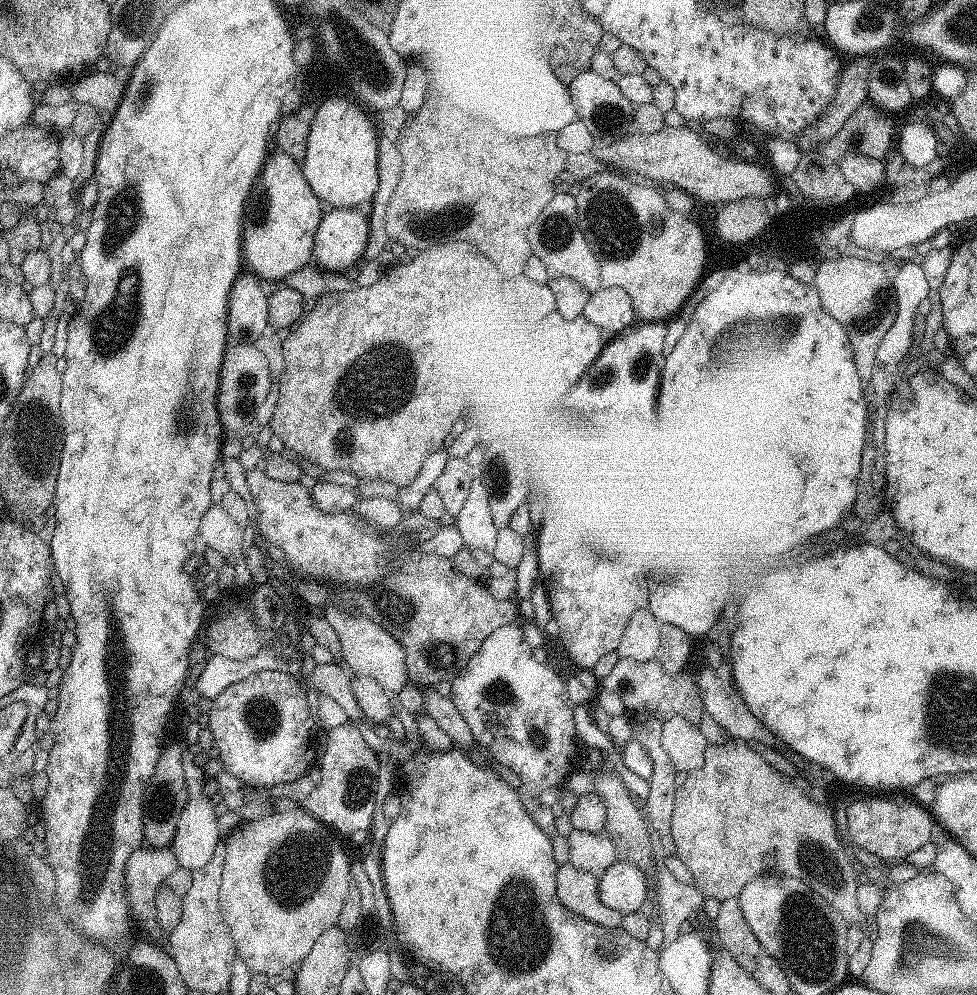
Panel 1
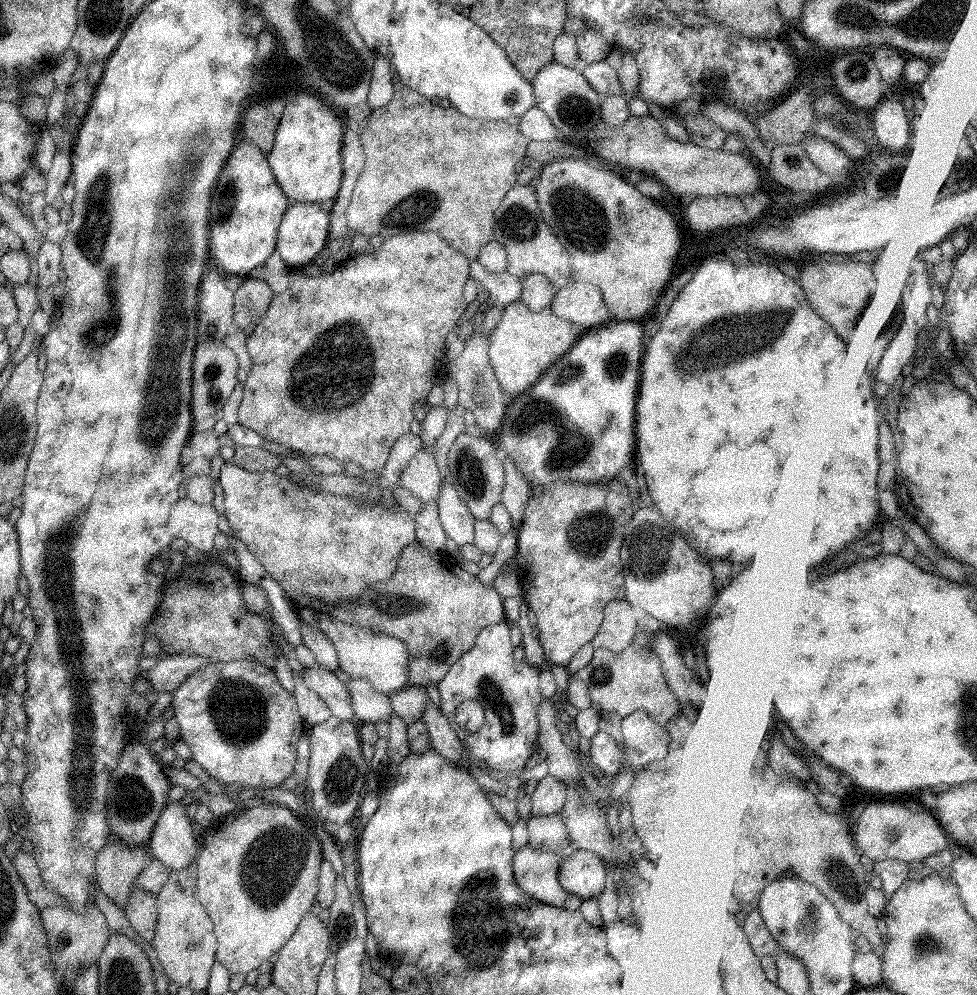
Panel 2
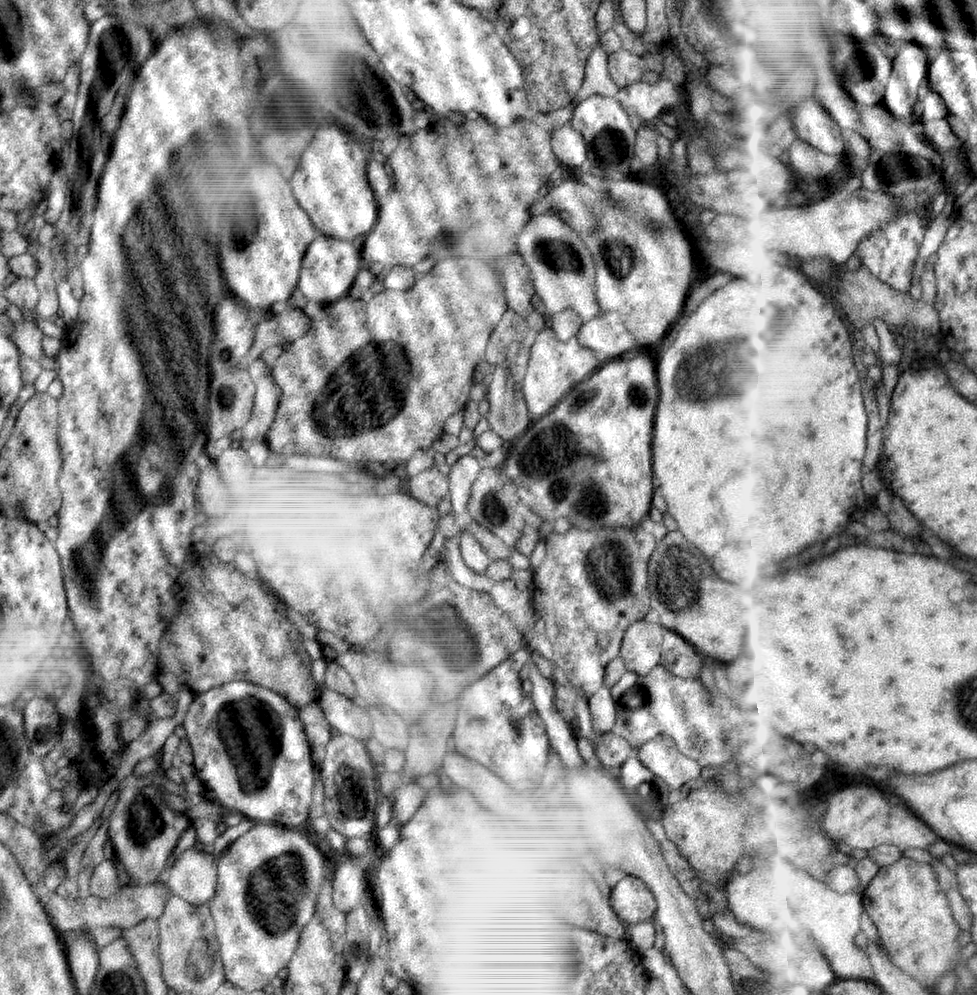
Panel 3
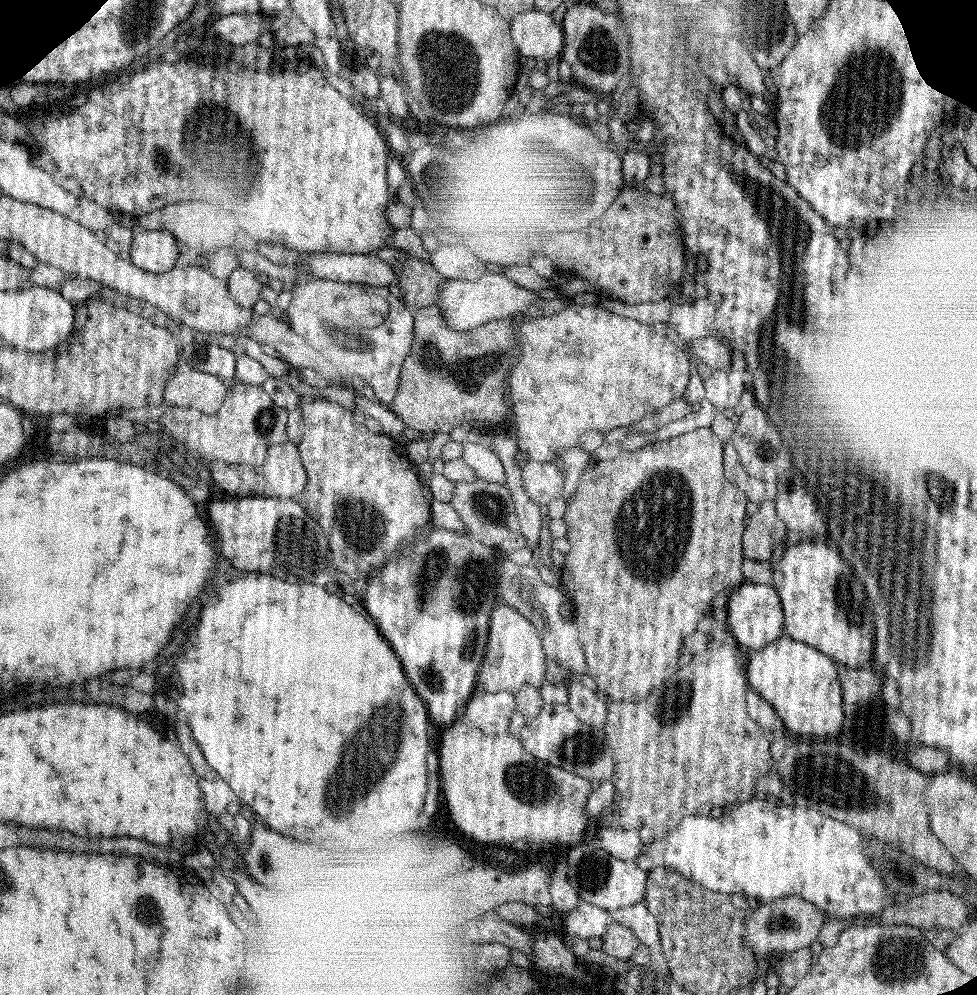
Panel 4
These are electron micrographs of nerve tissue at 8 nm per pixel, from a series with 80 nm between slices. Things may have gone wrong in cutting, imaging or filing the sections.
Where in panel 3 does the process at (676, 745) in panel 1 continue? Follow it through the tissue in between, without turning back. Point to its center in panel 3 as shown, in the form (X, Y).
(662, 755)

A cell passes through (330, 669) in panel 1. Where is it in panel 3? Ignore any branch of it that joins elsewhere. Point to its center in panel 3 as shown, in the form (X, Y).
(340, 712)

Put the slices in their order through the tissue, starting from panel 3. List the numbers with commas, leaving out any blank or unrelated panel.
3, 4, 2, 1

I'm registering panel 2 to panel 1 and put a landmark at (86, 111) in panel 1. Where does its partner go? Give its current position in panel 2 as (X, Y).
(62, 103)

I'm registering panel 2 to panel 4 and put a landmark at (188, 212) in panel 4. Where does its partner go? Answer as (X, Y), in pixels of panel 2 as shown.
(537, 888)

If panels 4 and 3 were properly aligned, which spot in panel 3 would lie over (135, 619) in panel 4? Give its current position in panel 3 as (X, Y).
(849, 580)

